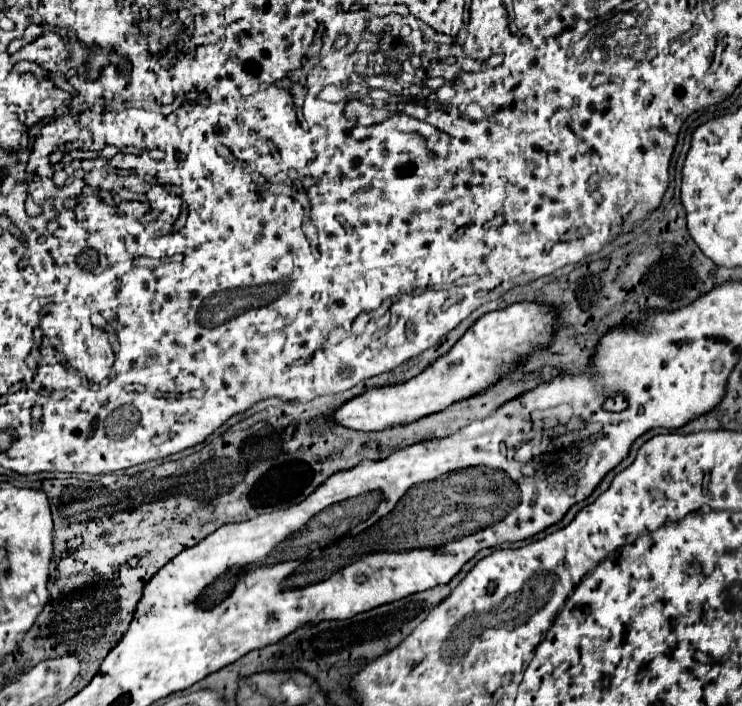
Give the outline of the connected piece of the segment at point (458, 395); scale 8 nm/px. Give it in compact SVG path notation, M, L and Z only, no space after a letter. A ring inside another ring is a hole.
M518 302L508 308L488 312L478 318L444 356L436 358L428 370L422 370L420 376L410 378L410 382L402 382L400 386L380 386L358 394L336 408L332 412L332 420L346 428L372 432L440 412L452 402L468 398L488 388L492 382L498 382L524 358L524 354L532 352L536 346L548 344L554 320L556 314L552 308L532 302Z

